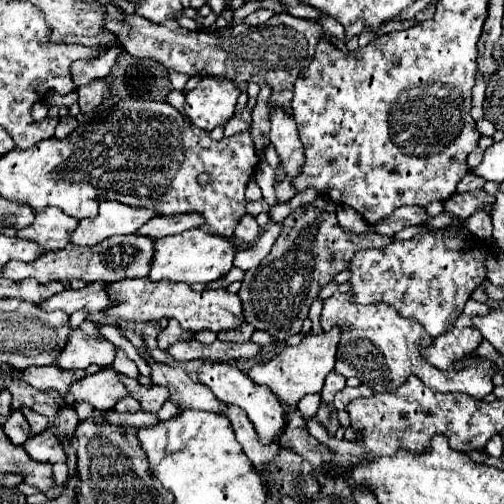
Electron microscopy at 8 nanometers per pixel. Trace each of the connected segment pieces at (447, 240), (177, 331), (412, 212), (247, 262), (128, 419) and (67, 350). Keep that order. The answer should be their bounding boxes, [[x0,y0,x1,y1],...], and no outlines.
[[348,189,496,339],[158,319,196,349],[368,207,426,237],[234,225,282,271],[108,411,160,427],[56,329,116,369]]

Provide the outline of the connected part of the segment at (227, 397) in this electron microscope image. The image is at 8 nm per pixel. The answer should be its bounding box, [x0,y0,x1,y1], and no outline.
[198,363,286,445]

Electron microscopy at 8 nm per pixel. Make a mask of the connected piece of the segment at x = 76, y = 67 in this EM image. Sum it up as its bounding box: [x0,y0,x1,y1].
[72,47,120,89]

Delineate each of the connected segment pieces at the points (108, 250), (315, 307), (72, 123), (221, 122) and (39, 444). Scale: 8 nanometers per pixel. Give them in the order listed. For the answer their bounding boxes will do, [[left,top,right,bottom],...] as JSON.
[[4,235,154,283],[310,299,322,333],[56,115,76,139],[186,77,240,133],[24,429,66,463]]

